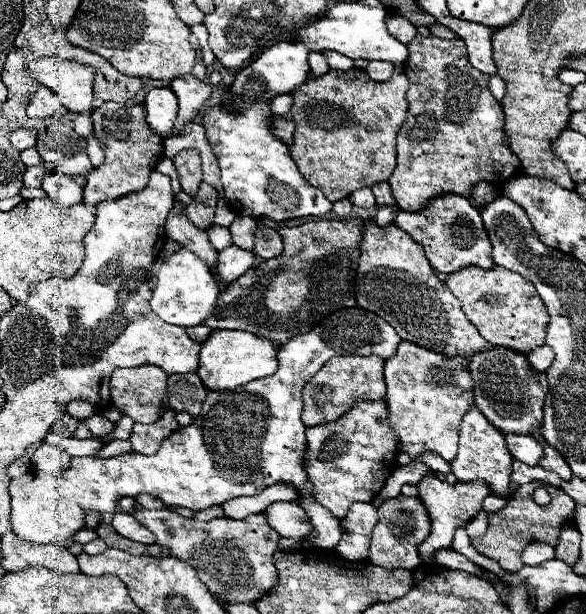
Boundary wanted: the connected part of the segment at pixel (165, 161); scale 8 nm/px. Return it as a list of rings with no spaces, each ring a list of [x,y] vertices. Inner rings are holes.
[[[164,156],[164,158],[158,162],[155,169],[162,174],[170,176],[172,192],[174,192],[174,196],[178,196],[178,190],[182,190],[182,188],[180,188],[177,170],[173,161],[167,156]]]

